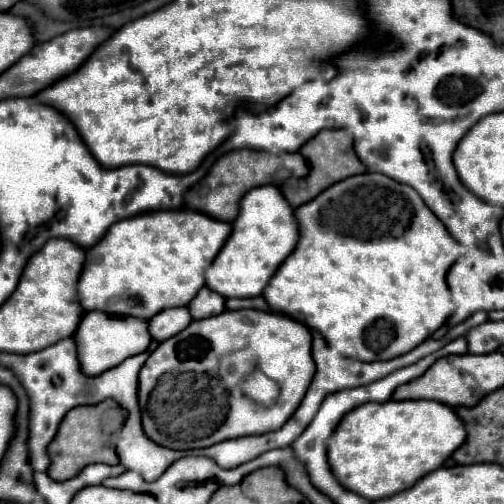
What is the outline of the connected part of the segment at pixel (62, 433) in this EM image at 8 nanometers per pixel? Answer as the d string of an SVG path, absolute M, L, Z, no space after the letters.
M107 399L97 405L75 407L65 415L53 443L49 445L49 457L51 457L49 477L53 477L55 481L67 481L91 463L107 463L107 465L119 463L119 457L115 451L115 439L103 429L103 413L107 413L109 409L115 413L115 407L119 405L113 399Z

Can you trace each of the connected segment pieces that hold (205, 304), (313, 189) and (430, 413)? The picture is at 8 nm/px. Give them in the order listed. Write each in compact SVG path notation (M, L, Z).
M203 287L187 307L193 319L205 319L207 315L219 315L225 309L225 299L223 295L215 295L209 287Z
M323 129L317 133L311 141L307 141L299 151L307 161L311 161L311 173L305 177L305 183L309 189L305 189L311 197L319 195L319 191L325 191L331 187L331 183L339 183L339 179L347 179L351 175L359 175L365 169L365 165L359 161L353 149L353 137L345 129Z
M385 401L367 403L353 409L343 417L337 431L329 437L329 465L333 475L351 491L357 491L369 501L379 501L389 495L397 495L407 487L415 485L423 475L439 469L455 449L467 439L467 431L453 407L435 401Z

